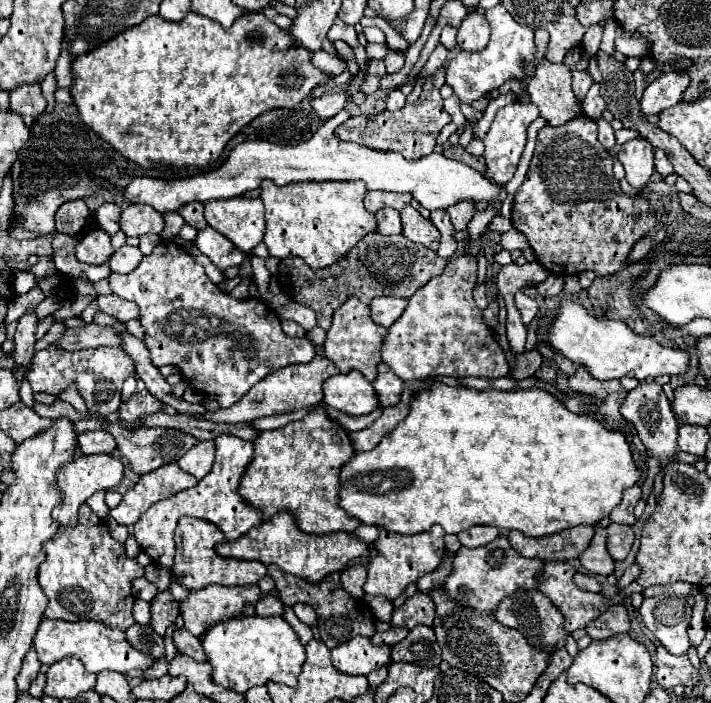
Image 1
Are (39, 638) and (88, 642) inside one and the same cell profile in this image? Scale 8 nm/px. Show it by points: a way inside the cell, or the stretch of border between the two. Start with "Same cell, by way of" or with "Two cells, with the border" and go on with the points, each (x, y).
Same cell, by way of (64, 650)

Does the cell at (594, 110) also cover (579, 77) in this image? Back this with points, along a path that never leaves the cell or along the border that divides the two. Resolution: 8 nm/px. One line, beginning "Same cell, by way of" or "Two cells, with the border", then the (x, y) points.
Two cells, with the border (581, 103), (582, 99), (586, 97), (588, 89), (592, 87), (592, 83), (594, 83), (595, 80)

